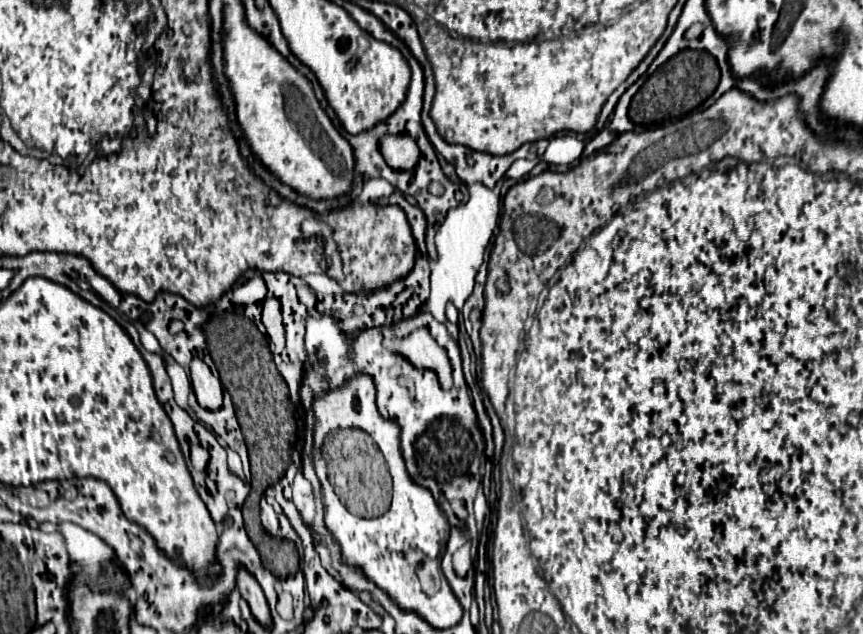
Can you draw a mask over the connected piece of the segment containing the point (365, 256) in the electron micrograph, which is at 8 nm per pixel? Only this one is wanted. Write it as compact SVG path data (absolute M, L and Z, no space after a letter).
M352 201L348 207L328 215L328 223L332 229L336 229L334 239L338 241L338 249L344 255L344 281L340 287L346 293L358 293L358 291L374 291L378 287L390 285L402 275L410 273L410 267L414 267L416 259L416 247L414 237L410 235L410 225L406 219L406 213L398 205L358 205L358 201Z

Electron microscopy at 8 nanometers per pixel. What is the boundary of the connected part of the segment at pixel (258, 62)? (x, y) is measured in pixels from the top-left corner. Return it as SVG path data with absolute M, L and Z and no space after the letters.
M224 5L224 61L238 123L256 157L282 183L312 199L344 195L352 187L354 153L320 107L310 81L262 35L246 25L244 9Z

